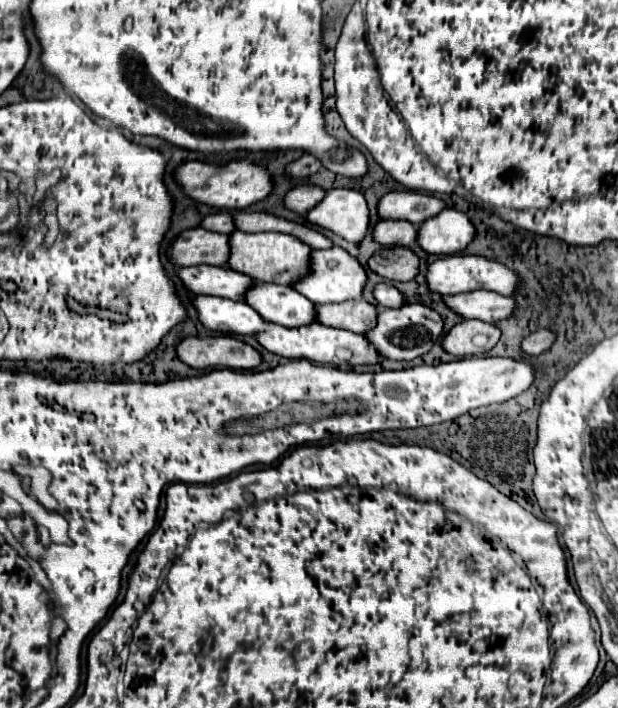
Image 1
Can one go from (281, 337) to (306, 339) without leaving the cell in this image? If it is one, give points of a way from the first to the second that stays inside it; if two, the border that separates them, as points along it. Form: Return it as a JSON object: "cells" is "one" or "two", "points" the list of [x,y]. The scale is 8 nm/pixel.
{"cells":"one","points":[[294,339]]}

